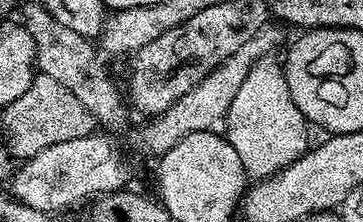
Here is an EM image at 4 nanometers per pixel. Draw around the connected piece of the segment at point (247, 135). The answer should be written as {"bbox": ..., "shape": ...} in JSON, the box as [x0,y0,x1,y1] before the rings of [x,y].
{"bbox":[223,57,311,181],"shape":[[[277,57],[255,61],[223,118],[224,125],[225,138],[235,153],[239,153],[245,174],[253,181],[276,175],[305,154],[311,146],[310,124],[306,123],[303,113],[299,113],[295,101],[291,101],[285,69],[282,60]]]}

